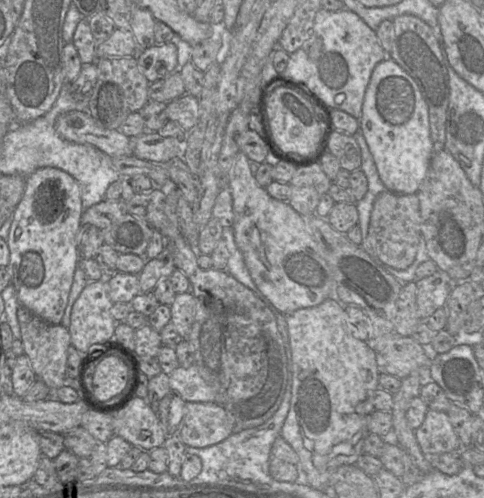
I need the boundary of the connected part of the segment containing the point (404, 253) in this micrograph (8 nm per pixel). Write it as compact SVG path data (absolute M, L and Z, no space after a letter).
M388 190L380 193L374 201L368 227L368 239L380 260L394 269L407 269L415 260L420 238L421 214L417 193L404 195Z

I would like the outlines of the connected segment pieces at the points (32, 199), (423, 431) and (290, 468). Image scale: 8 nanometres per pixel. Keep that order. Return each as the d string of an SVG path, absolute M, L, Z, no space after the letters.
M42 167L26 177L23 196L12 214L12 223L6 240L9 248L7 272L17 299L22 306L51 324L61 324L72 287L74 272L79 262L77 234L83 213L81 190L77 181L67 172Z
M428 409L422 425L415 430L415 437L425 456L457 451L462 447L447 413L433 409Z
M281 437L274 441L269 460L269 473L277 481L295 482L298 471L302 469L298 455Z

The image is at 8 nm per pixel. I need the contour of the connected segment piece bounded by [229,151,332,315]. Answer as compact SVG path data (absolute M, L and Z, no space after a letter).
M239 151L236 155L234 165L231 170L231 180L229 183L229 188L232 194L233 200L233 212L234 212L234 222L232 225L234 231L235 242L241 251L244 262L248 271L252 277L257 288L261 291L261 293L272 303L272 305L279 310L281 313L288 315L300 308L308 308L314 307L321 304L323 301L329 298L329 293L331 292L332 288L332 275L330 268L328 267L324 258L320 255L318 251L318 244L314 240L313 236L311 235L309 228L306 224L306 219L302 217L298 212L296 212L288 202L277 200L271 197L266 188L261 187L253 173L250 170L250 160L245 153Z

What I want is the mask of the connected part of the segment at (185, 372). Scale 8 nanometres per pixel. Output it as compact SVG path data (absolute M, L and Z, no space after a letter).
M195 365L179 366L169 375L171 391L185 402L216 402L217 390L200 375Z

